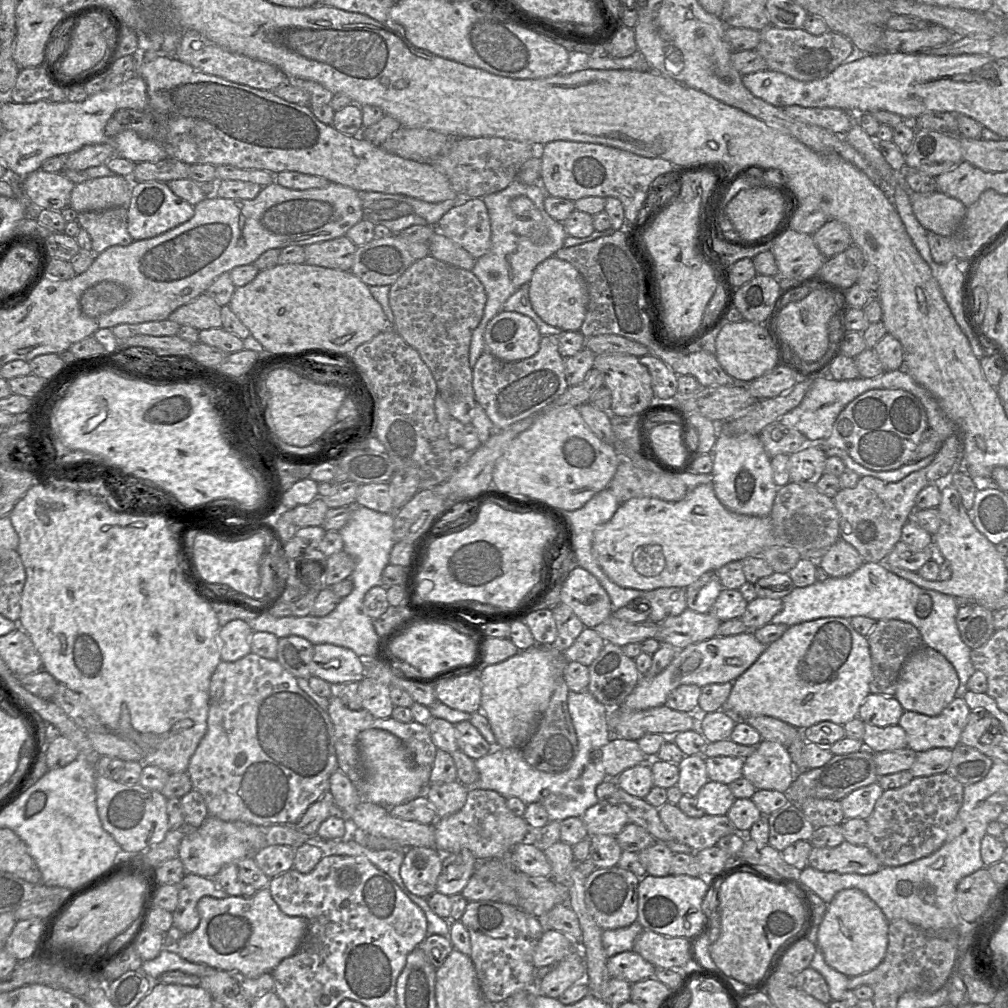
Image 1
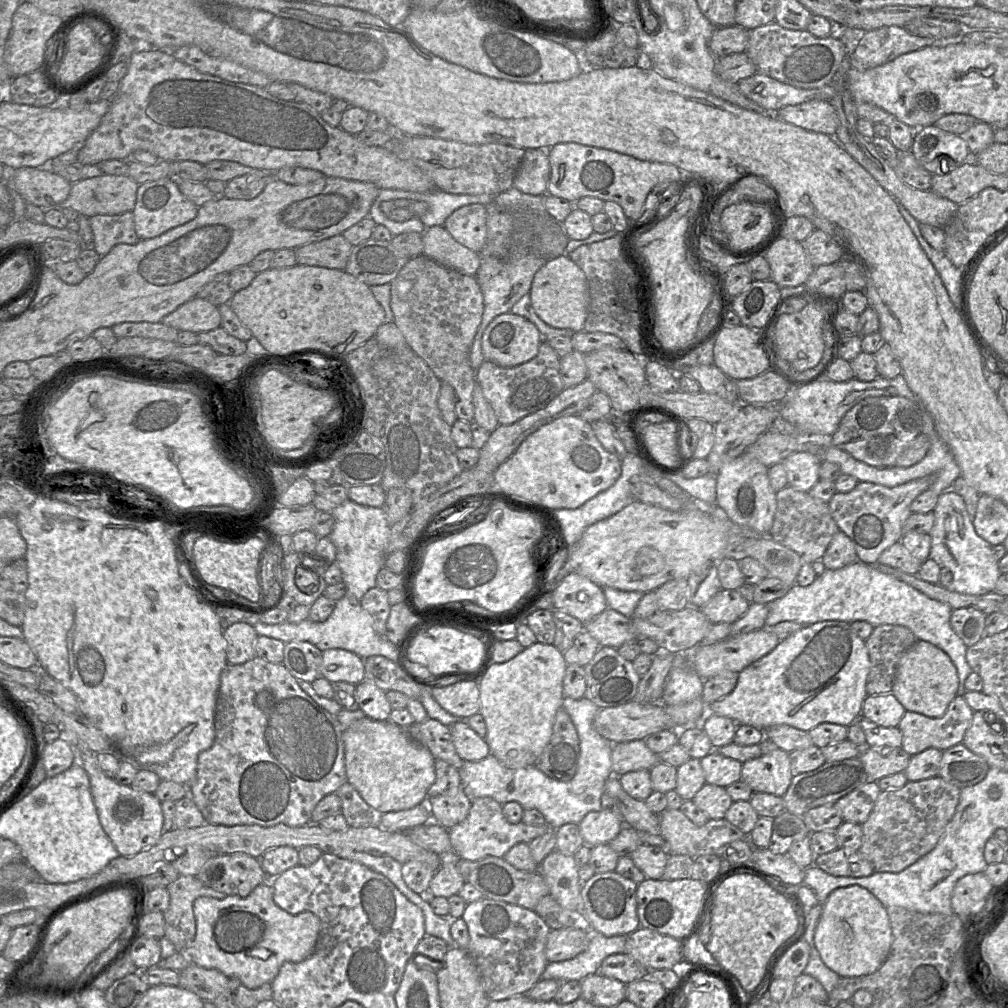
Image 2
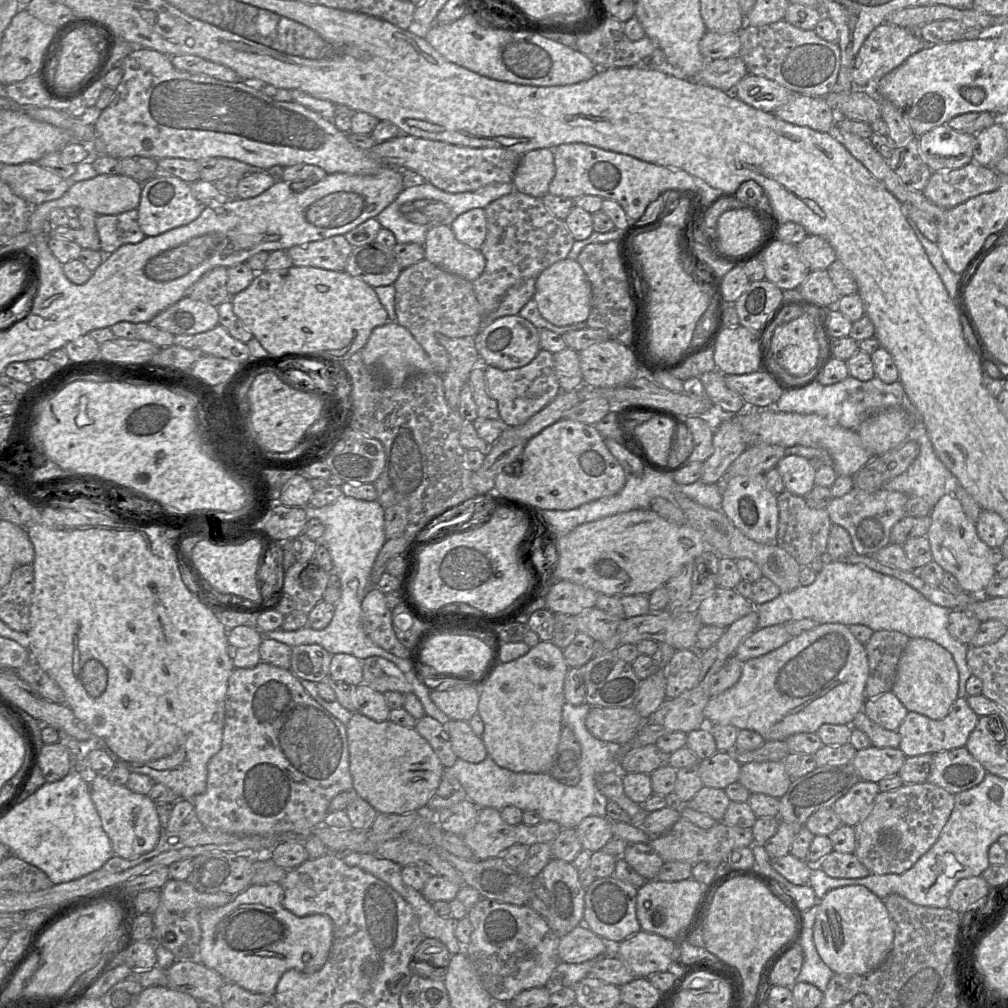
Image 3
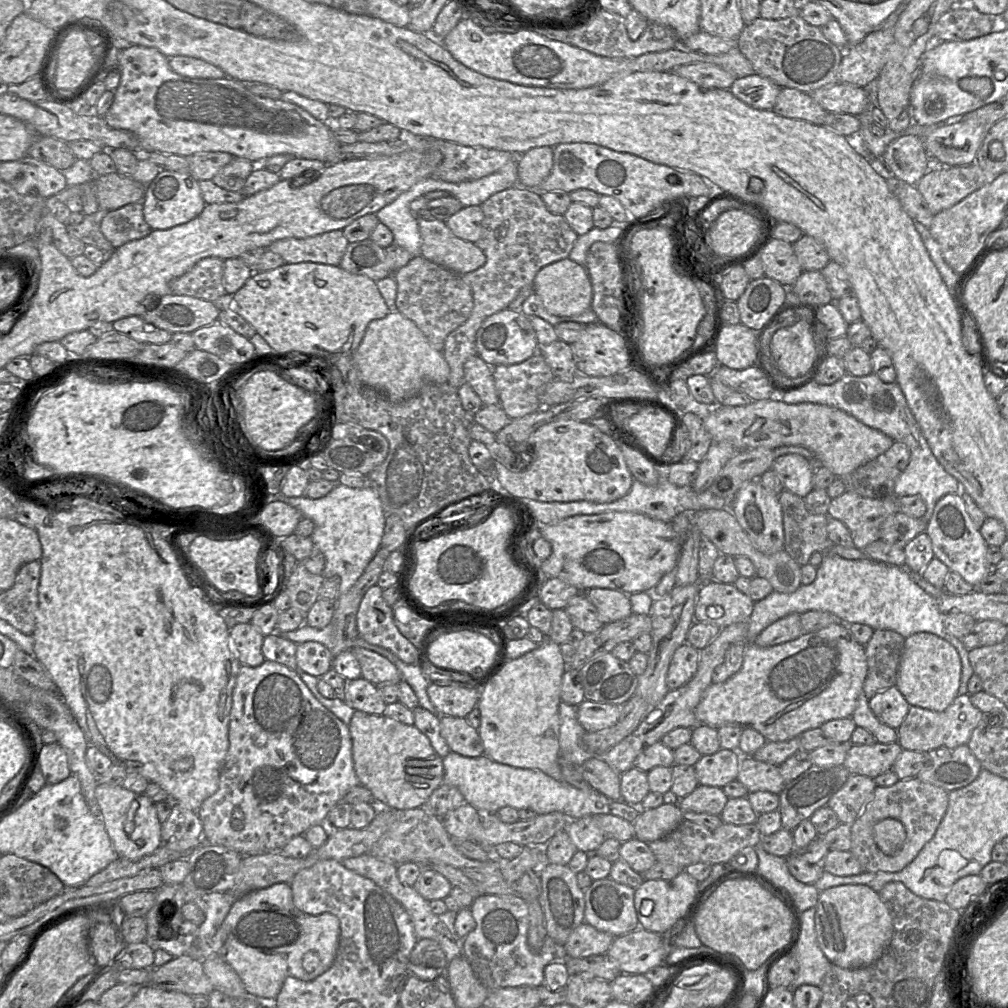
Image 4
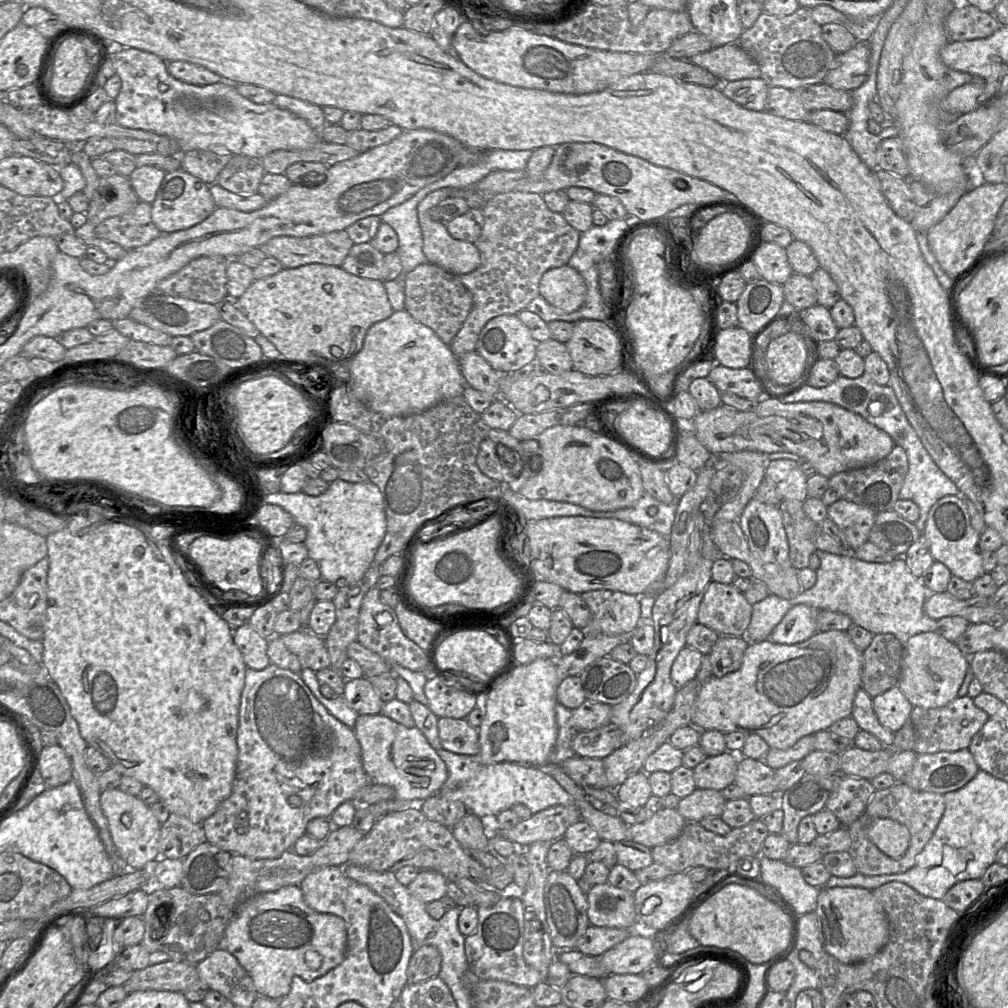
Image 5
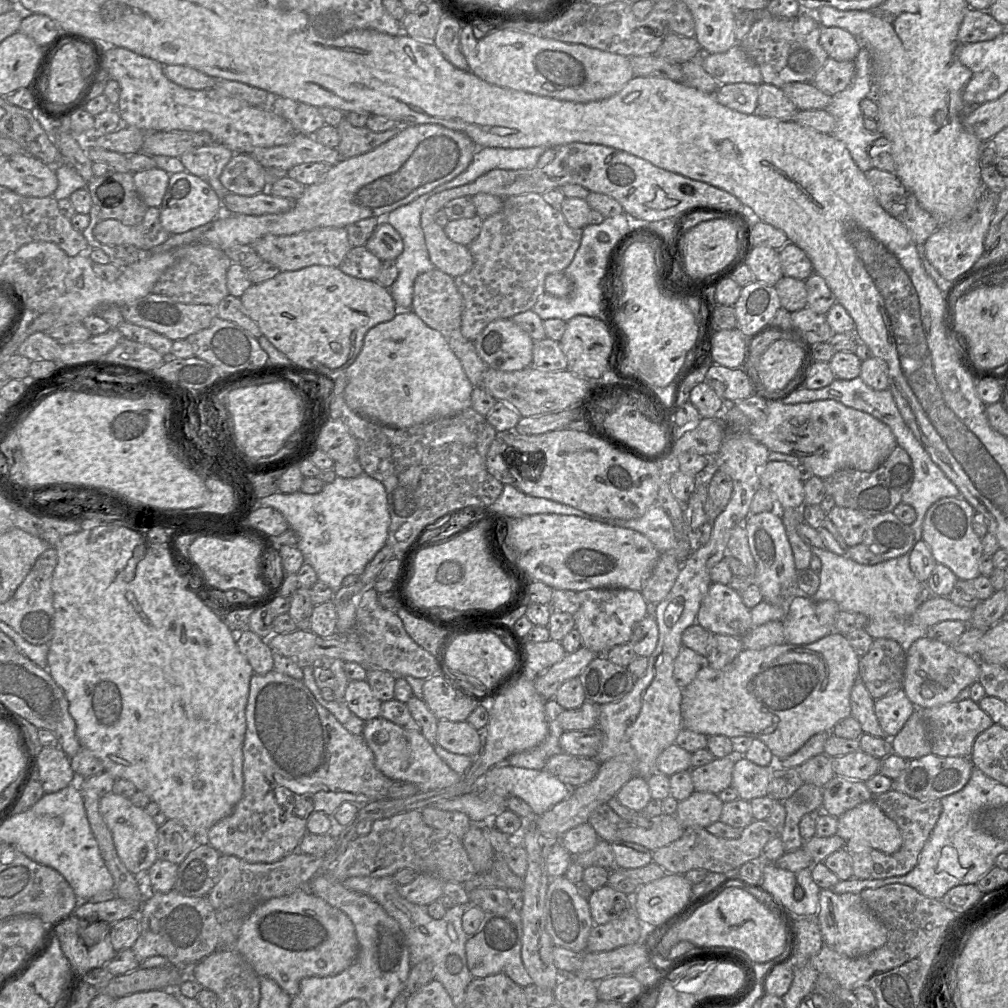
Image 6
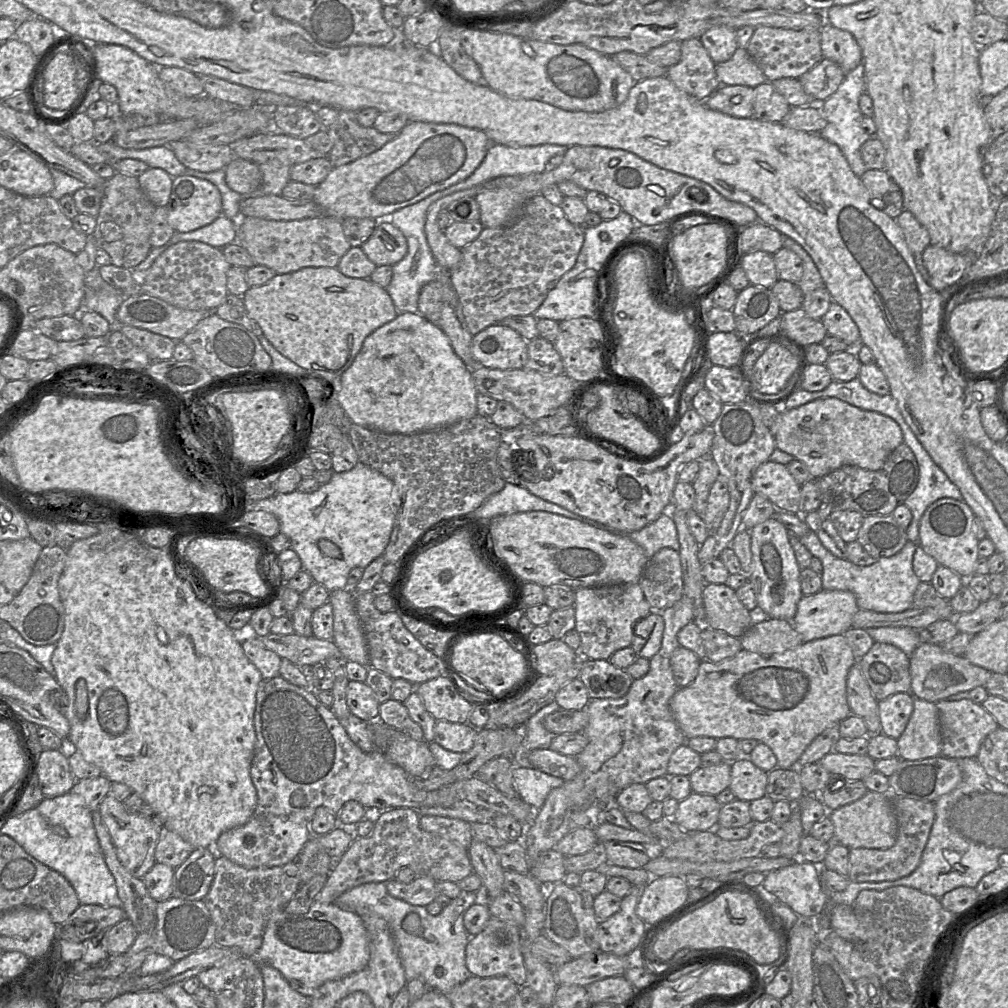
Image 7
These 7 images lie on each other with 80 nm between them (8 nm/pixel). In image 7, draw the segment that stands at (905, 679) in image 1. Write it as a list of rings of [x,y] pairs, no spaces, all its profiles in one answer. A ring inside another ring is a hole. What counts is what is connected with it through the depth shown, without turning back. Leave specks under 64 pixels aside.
[[[922,642],[909,658],[911,694],[914,698],[932,703],[945,700],[960,692],[969,692],[978,686],[985,687],[992,674],[992,672],[970,663],[964,655],[956,656],[945,652],[938,644]]]

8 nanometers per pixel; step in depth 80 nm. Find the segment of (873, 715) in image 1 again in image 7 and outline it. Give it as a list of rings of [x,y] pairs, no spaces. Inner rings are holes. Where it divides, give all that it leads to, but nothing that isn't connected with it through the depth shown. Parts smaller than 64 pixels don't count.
[[[898,693],[878,701],[882,734],[896,740],[901,736],[913,712],[913,699],[911,693]]]

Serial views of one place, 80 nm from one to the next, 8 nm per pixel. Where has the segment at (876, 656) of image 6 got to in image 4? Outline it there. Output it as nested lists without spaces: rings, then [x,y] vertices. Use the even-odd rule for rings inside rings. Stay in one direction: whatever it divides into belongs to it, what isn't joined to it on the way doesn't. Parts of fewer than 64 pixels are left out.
[[[874,630],[865,645],[867,676],[864,681],[863,694],[869,699],[877,692],[895,686],[905,638],[893,630]]]

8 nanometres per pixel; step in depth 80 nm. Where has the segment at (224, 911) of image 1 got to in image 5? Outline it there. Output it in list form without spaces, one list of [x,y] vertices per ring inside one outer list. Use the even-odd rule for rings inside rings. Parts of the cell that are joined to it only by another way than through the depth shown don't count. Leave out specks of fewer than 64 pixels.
[[[290,885],[257,895],[240,905],[225,928],[219,949],[237,958],[251,976],[259,996],[280,1000],[289,993],[294,976],[311,982],[343,962],[347,949],[347,929],[341,917],[315,911],[306,904],[301,888]]]

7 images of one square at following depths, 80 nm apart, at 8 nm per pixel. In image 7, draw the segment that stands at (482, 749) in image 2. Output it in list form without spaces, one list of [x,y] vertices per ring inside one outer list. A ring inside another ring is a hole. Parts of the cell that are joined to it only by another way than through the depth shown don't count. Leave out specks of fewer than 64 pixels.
[[[437,720],[434,726],[434,741],[441,747],[464,753],[474,744],[478,729],[469,723],[454,723]]]

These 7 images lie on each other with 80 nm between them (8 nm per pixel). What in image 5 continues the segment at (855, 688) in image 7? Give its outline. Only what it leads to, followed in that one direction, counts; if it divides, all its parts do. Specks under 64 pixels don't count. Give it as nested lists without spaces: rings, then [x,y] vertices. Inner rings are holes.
[[[860,688],[855,695],[851,717],[860,730],[877,737],[884,747],[892,748],[895,733],[880,724],[872,707],[872,699],[863,688]]]

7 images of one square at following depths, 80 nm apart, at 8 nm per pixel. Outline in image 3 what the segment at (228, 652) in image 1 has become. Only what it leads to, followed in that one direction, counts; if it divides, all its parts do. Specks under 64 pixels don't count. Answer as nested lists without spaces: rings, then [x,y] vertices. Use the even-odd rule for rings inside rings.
[[[239,625],[227,634],[235,668],[252,668],[260,661],[263,634],[256,627]]]

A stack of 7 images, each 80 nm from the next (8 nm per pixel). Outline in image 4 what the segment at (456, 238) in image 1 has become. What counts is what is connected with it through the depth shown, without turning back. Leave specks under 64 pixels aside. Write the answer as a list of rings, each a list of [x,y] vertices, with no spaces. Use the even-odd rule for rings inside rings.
[[[471,205],[451,215],[446,224],[455,236],[475,243],[481,237],[483,219],[481,205]]]

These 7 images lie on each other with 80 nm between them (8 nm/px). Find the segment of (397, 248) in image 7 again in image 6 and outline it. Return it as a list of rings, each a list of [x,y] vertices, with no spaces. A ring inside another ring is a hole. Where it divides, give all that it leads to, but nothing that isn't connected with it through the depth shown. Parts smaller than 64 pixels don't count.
[[[384,219],[364,244],[381,261],[395,260],[403,251],[403,240],[398,231]]]

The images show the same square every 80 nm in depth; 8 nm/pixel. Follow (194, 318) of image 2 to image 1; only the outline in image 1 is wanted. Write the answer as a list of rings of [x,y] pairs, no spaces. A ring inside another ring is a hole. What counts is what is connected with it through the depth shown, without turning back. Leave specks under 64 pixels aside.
[[[203,293],[193,301],[177,308],[170,314],[168,320],[199,331],[222,328],[221,306]]]

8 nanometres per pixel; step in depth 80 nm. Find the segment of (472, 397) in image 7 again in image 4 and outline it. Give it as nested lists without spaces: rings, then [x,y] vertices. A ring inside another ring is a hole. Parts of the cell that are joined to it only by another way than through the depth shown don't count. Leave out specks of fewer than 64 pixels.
[[[399,311],[369,323],[352,359],[362,383],[393,402],[409,399],[428,383],[447,383],[450,374],[443,352],[435,350],[417,325]]]

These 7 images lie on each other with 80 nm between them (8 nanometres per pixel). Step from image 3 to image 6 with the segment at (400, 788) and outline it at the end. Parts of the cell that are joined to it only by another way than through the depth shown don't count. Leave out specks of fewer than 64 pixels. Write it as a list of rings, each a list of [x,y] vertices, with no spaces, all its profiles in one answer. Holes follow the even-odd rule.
[[[378,716],[365,721],[362,737],[373,752],[375,766],[379,771],[391,780],[416,784],[420,792],[449,787],[462,777],[437,755],[434,746],[420,731],[403,728]]]

